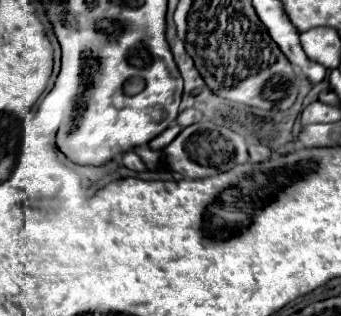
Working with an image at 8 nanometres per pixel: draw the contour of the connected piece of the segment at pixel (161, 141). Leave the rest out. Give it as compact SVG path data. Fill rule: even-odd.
M174 124L172 128L168 128L168 130L164 130L160 136L156 136L156 138L150 142L150 146L152 146L152 148L166 148L180 132L182 132L182 126Z

